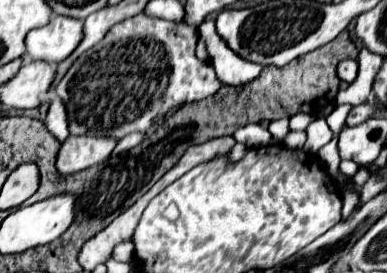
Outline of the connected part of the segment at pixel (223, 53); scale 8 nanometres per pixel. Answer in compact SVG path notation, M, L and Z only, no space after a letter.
M205 19L199 25L199 35L207 45L207 53L213 61L215 73L223 83L231 83L231 85L241 85L247 83L249 79L253 81L263 67L259 67L257 63L249 63L237 57L237 53L221 41L221 37L215 31L215 21L213 19Z

